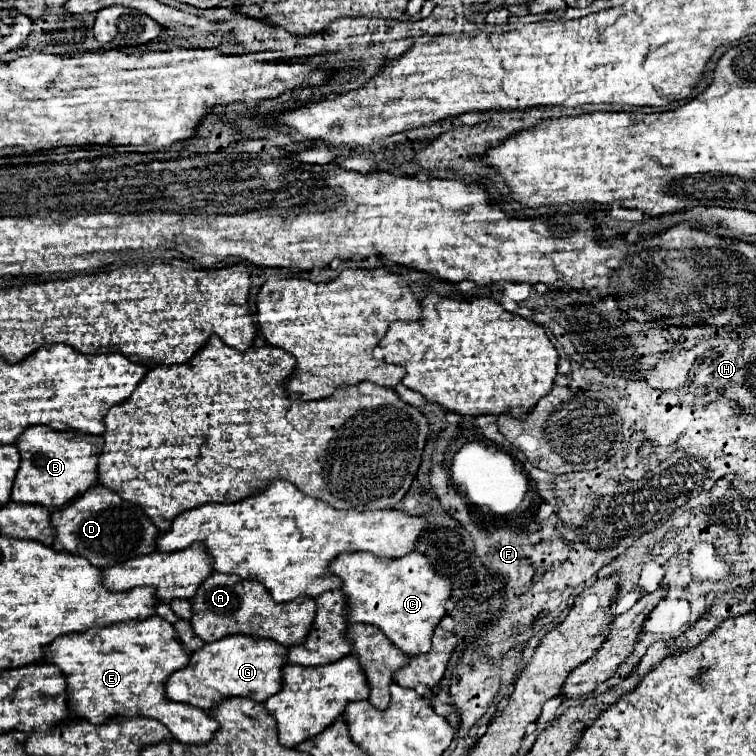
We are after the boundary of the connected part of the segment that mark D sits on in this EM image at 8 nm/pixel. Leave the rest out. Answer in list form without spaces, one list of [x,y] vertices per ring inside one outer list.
[[[100,484],[92,486],[84,496],[72,500],[70,504],[54,510],[52,524],[56,526],[56,550],[80,554],[98,568],[108,568],[154,552],[156,538],[160,534],[140,506],[122,500],[114,490]]]

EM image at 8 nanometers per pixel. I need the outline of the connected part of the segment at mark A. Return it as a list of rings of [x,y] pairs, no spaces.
[[[212,574],[194,596],[192,628],[204,642],[216,642],[228,634],[244,634],[252,638],[274,640],[282,646],[298,646],[316,616],[316,602],[312,598],[296,598],[288,604],[278,604],[268,590],[256,580],[244,580],[232,574]]]

